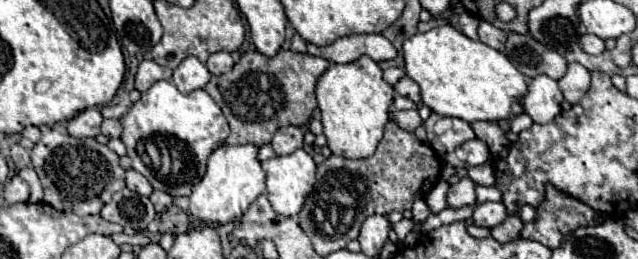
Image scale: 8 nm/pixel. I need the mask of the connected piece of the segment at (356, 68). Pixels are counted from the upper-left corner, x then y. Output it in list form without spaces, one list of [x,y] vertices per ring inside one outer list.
[[[368,55],[346,65],[330,65],[316,83],[316,97],[332,155],[348,159],[370,157],[382,139],[388,109],[394,101],[394,87],[384,81],[380,65]]]

